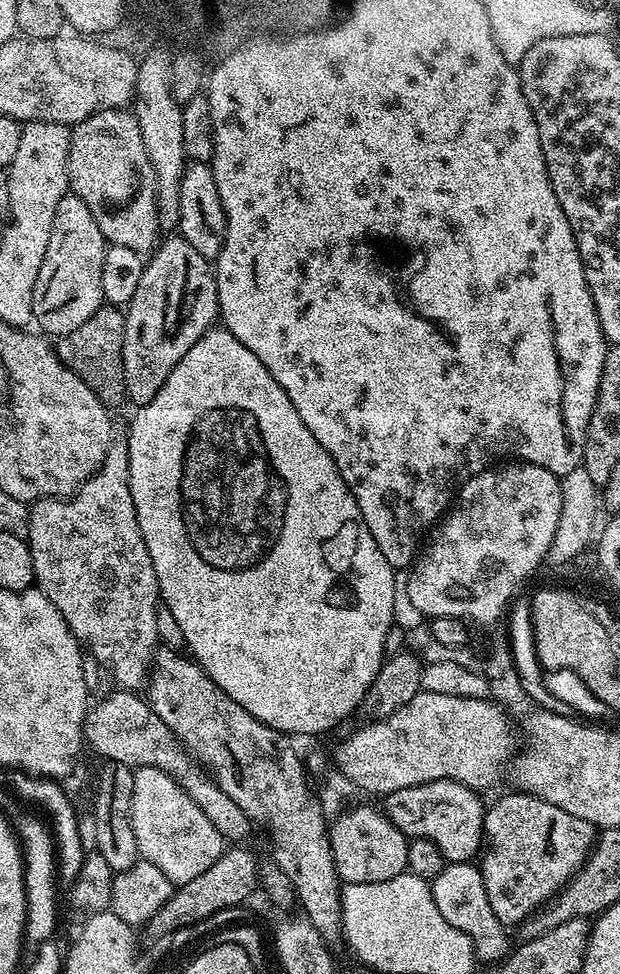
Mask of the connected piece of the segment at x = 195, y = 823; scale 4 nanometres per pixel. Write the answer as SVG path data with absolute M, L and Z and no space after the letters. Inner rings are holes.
M157 768L135 769L134 798L130 815L139 855L154 862L154 866L158 866L158 870L162 870L162 874L166 874L166 878L170 878L173 885L179 886L190 882L190 878L198 878L198 874L202 874L202 870L206 870L225 851L224 837L218 834L218 830L214 830L210 818L206 818L206 814L198 810L191 792L187 792L169 772Z

